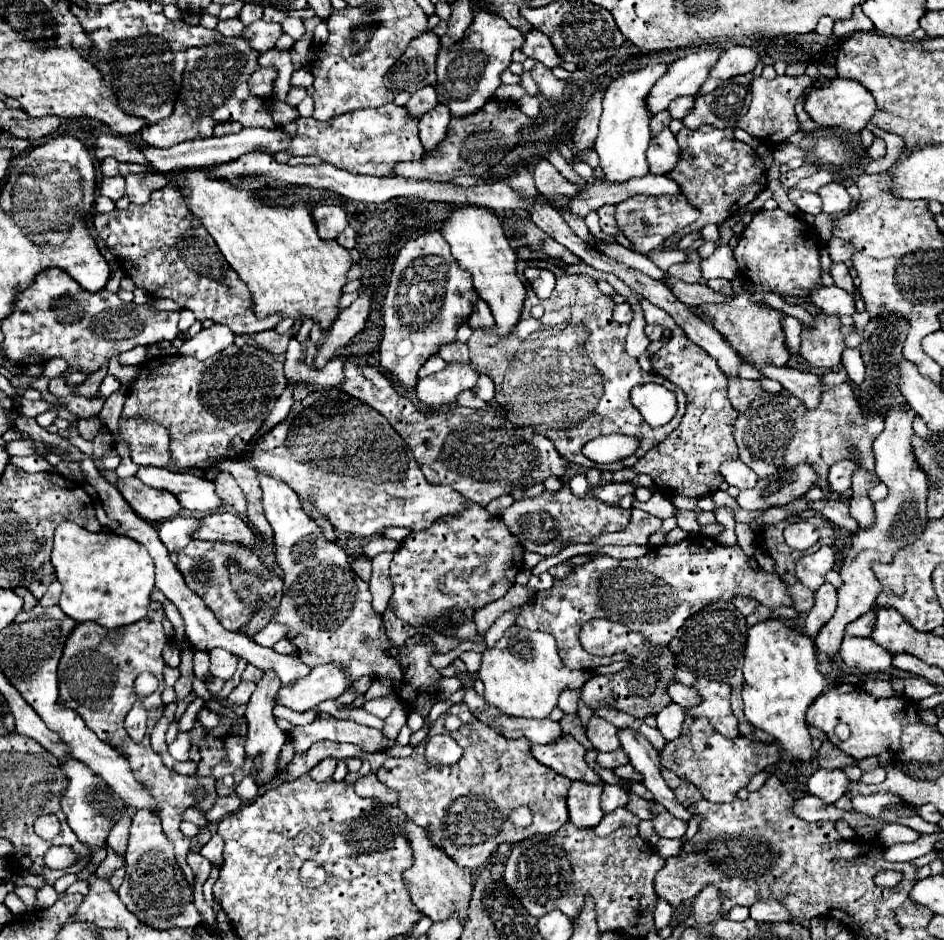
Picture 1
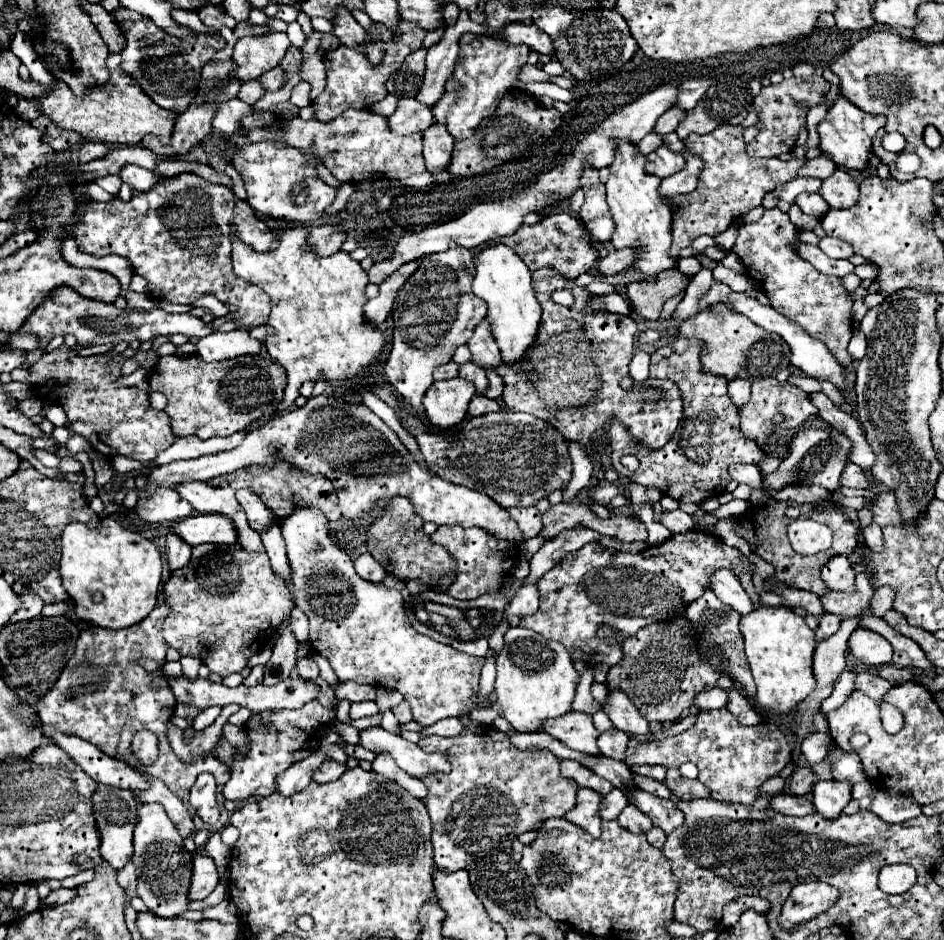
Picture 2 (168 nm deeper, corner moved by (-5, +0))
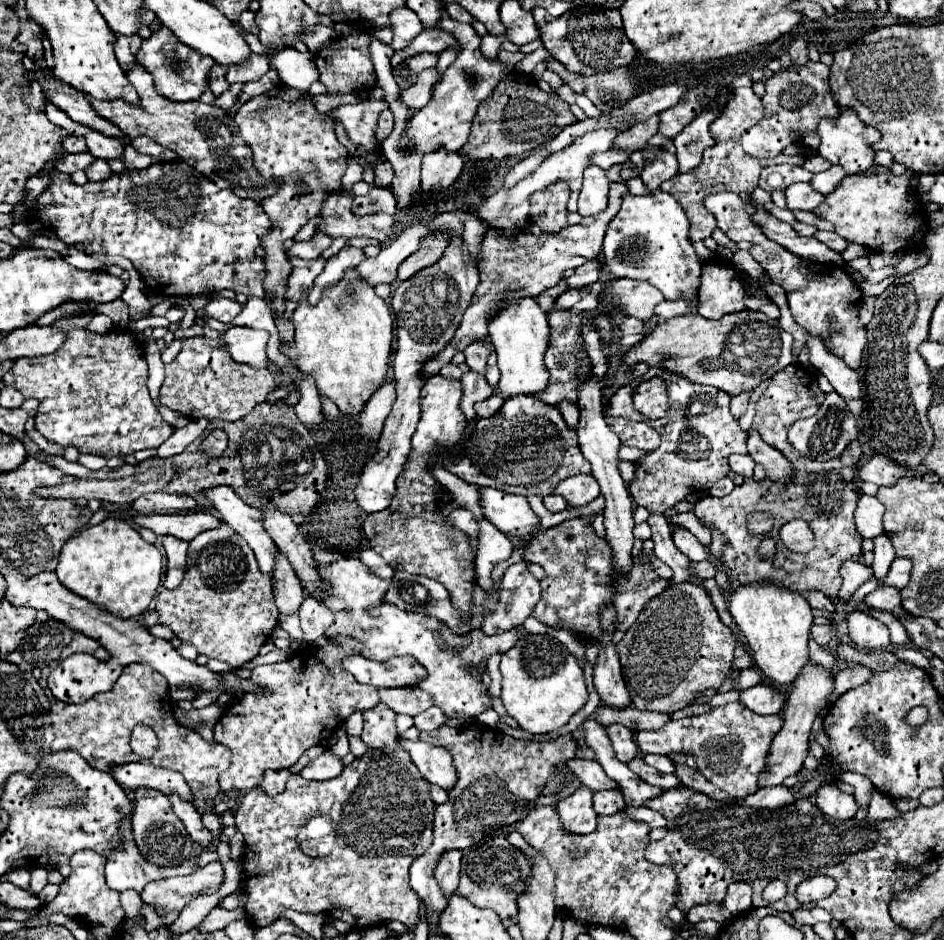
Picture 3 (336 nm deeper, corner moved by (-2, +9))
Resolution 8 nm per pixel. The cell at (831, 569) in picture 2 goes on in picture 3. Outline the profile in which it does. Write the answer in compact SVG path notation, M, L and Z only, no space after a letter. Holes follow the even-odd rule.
M844 561L844 565L840 567L840 577L844 579L842 589L840 589L840 597L852 597L854 591L872 577L872 569L858 563L858 561Z

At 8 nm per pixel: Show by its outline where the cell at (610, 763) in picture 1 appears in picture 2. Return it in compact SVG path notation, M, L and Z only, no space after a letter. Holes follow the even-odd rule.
M705 710L699 720L687 732L665 738L659 742L637 742L631 740L625 762L631 764L659 764L665 768L679 768L683 762L693 762L699 768L699 780L711 788L711 794L719 802L751 806L759 794L757 788L777 776L791 760L791 746L783 732L763 722L757 726L741 726L729 710Z

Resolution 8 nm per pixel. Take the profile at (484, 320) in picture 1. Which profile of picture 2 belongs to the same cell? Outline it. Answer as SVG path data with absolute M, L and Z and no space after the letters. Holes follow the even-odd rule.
M483 320L475 328L475 332L473 332L471 340L467 342L467 346L471 350L473 364L477 364L477 366L481 366L485 370L497 368L501 364L501 354L499 354L499 348L497 348L495 340L493 340L493 334L489 330L489 322L487 320Z

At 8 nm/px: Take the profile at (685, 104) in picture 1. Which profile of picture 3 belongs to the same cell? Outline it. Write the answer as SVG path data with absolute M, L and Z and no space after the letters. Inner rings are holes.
M652 115L650 119L632 125L630 129L626 129L626 133L622 133L622 137L618 137L618 145L620 149L630 149L630 145L646 145L646 141L658 133L658 121L660 115Z

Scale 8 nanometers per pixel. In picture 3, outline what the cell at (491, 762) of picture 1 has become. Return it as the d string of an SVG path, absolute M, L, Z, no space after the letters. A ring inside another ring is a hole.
M472 723L458 729L442 725L434 731L420 733L420 739L448 749L458 775L454 787L448 791L448 801L436 805L434 843L410 867L410 887L420 895L424 905L430 905L434 913L442 913L446 907L446 897L436 891L432 871L436 869L444 851L472 849L496 829L518 823L524 817L524 811L542 795L550 775L566 771L564 763L574 759L576 743L568 737L562 737L554 743L522 741L482 723Z

